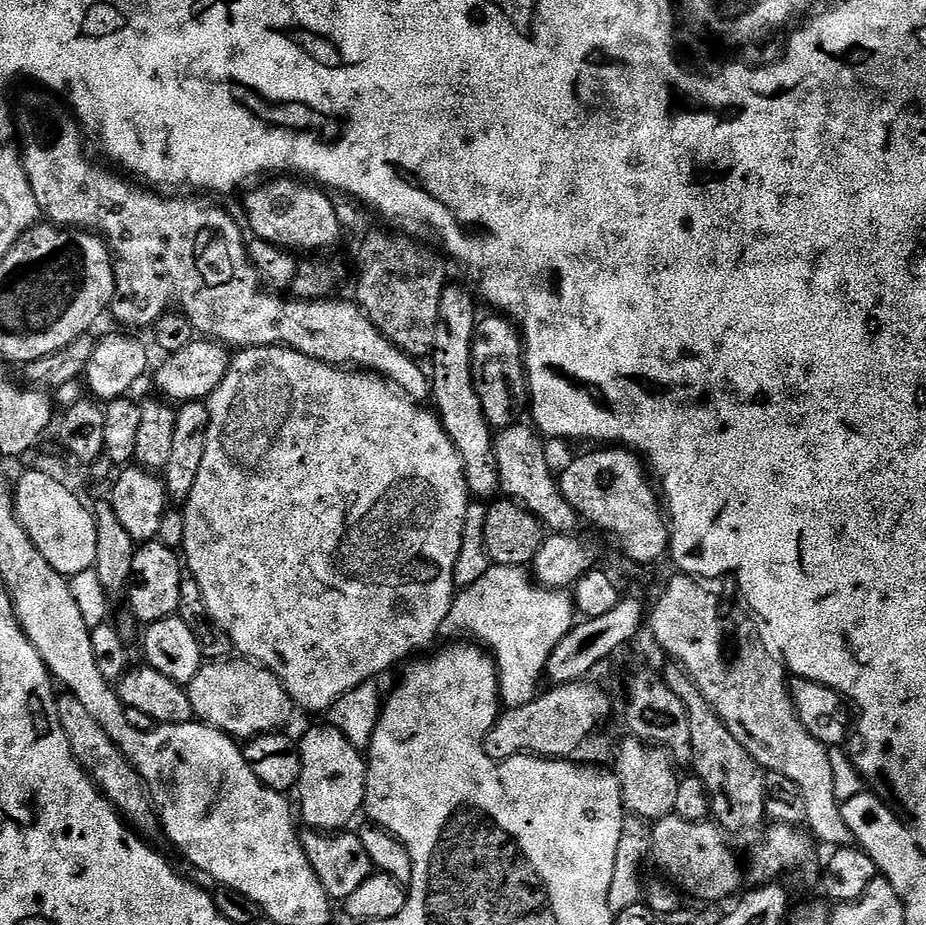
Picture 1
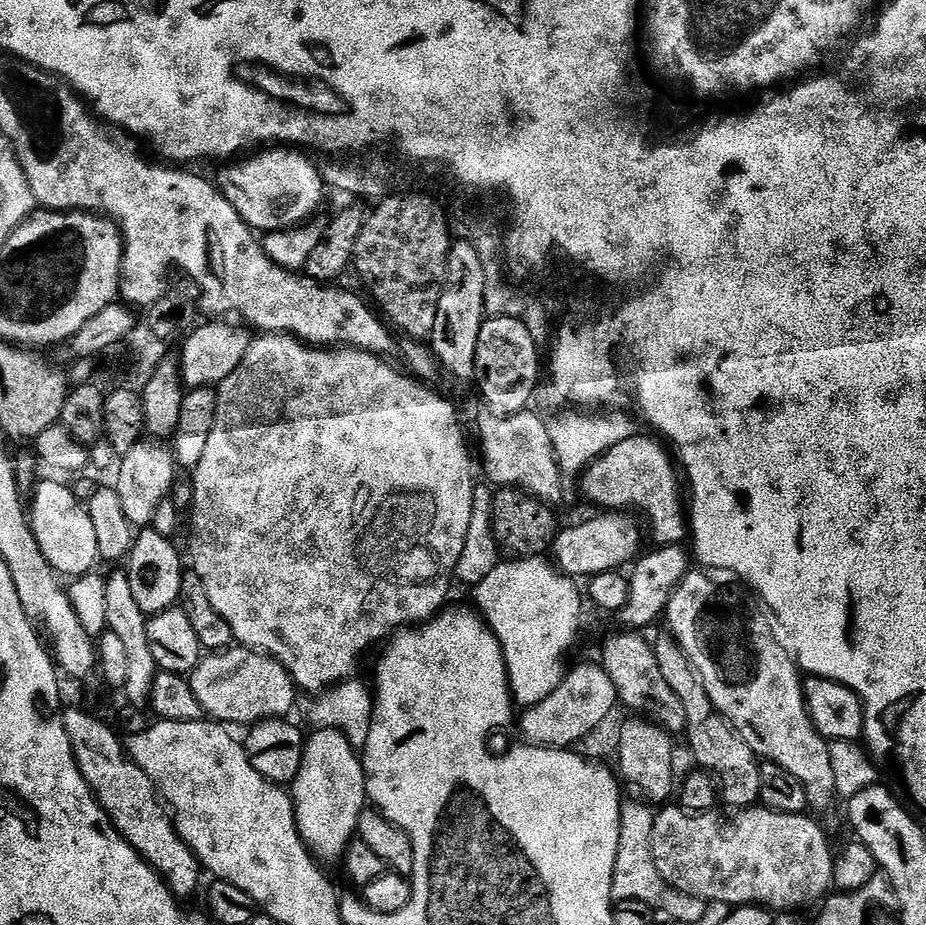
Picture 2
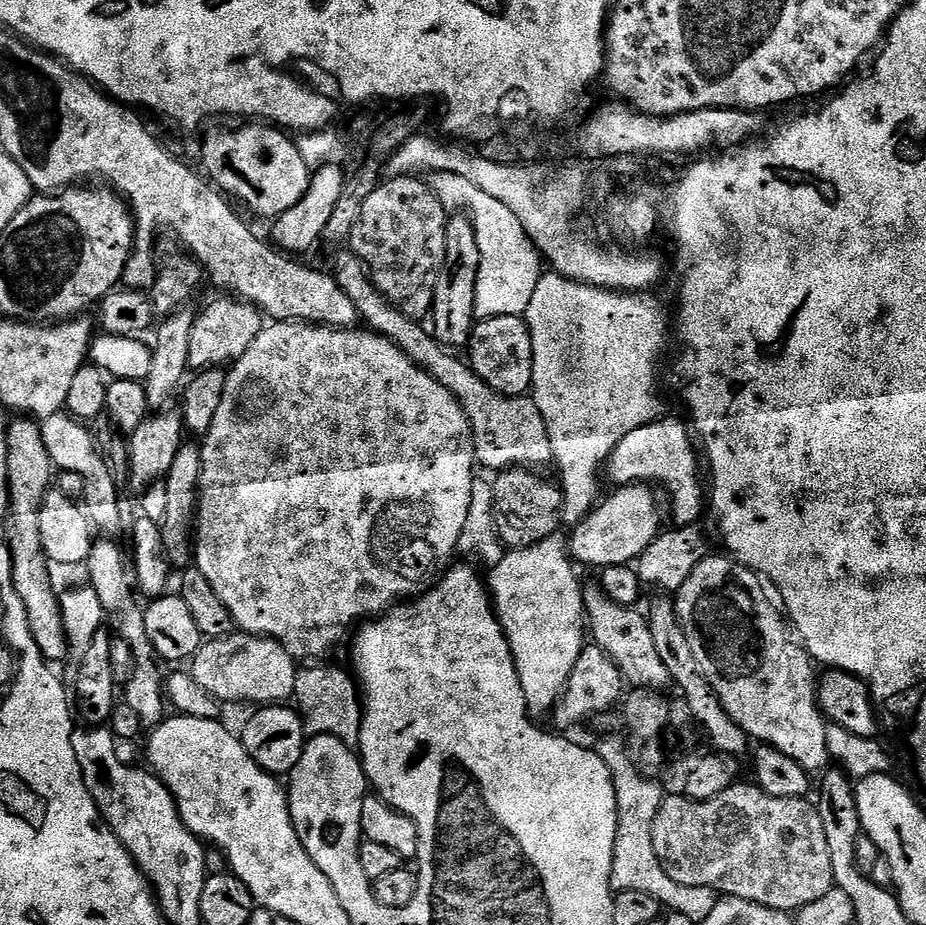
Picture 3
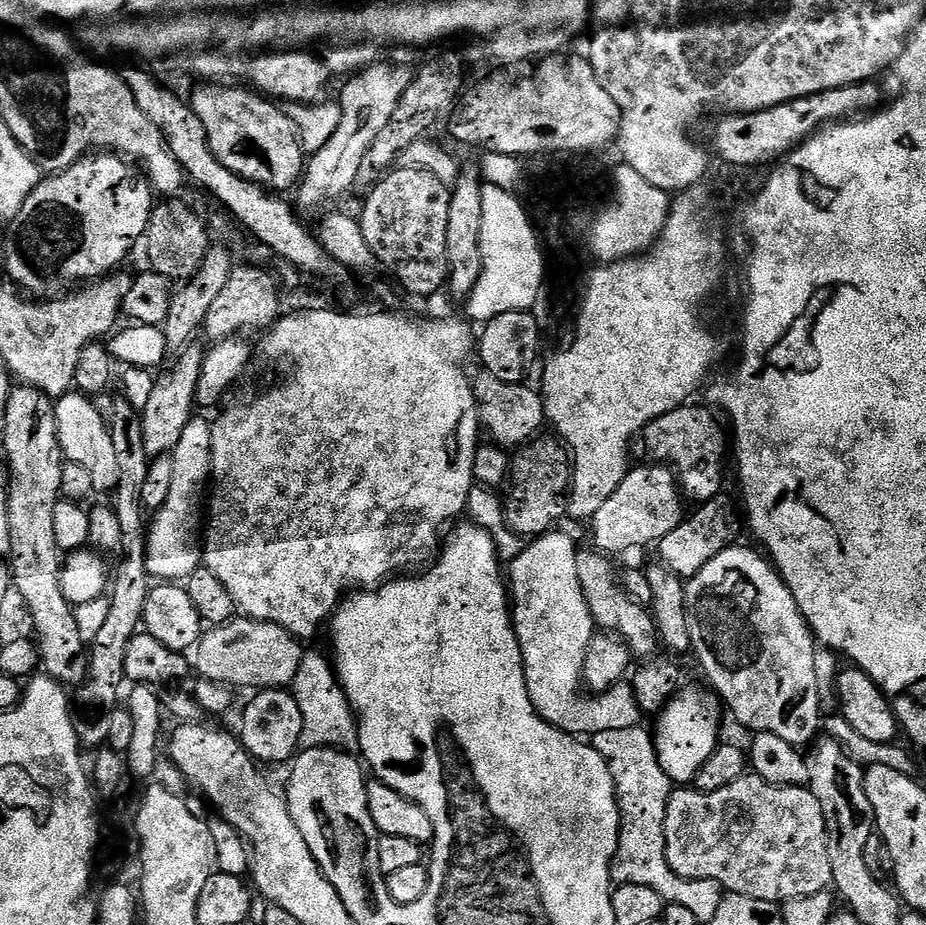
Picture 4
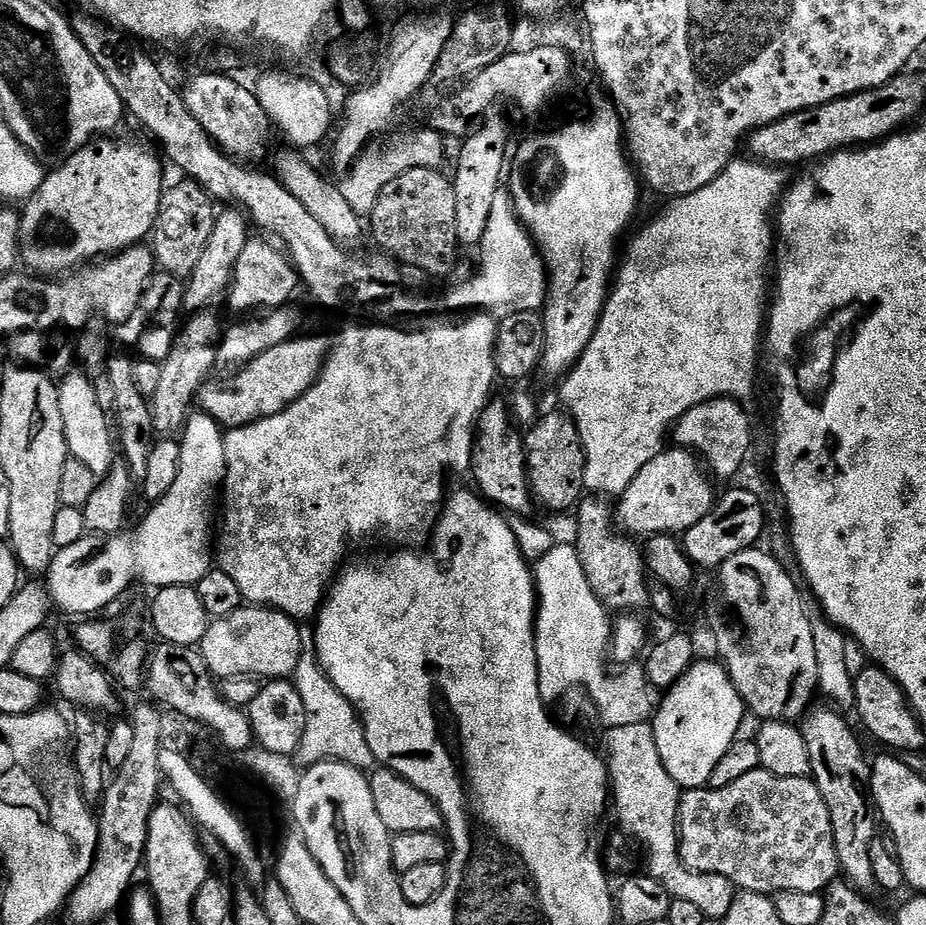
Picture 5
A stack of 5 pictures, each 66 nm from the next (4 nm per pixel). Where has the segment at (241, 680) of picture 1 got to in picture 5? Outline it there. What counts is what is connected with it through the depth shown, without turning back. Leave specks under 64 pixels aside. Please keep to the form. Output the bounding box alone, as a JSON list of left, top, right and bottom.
[198,606,306,680]

